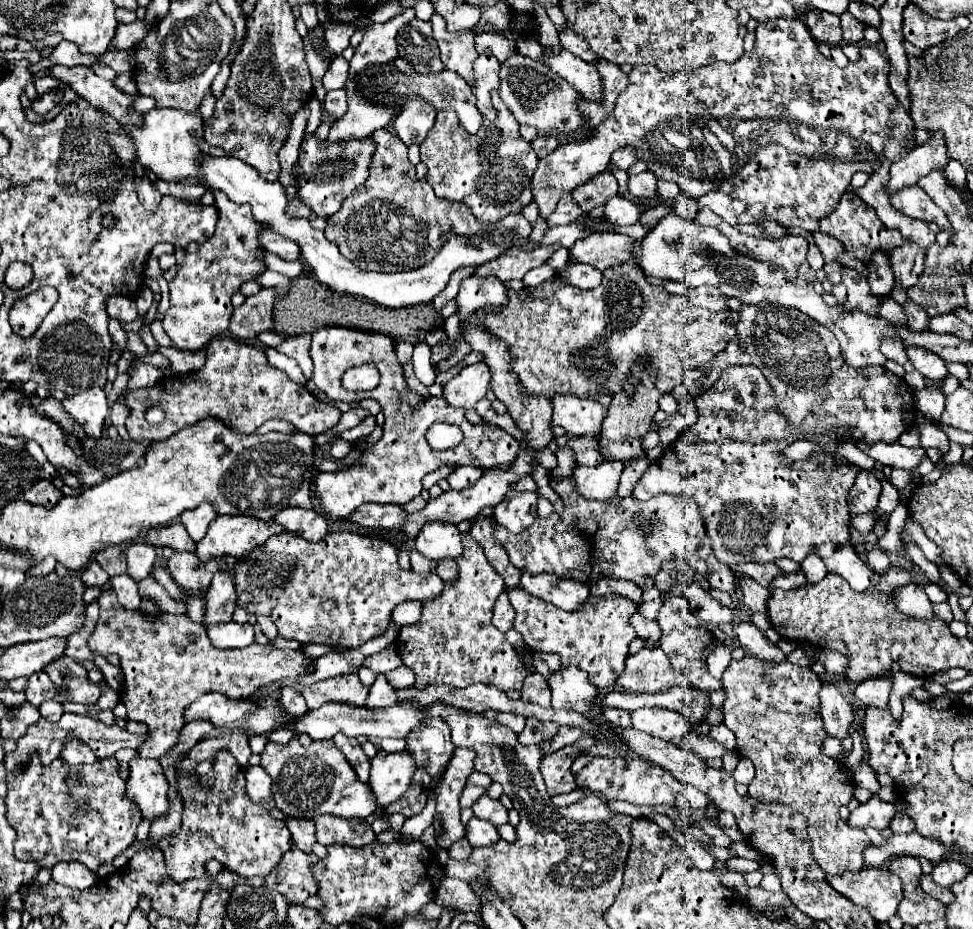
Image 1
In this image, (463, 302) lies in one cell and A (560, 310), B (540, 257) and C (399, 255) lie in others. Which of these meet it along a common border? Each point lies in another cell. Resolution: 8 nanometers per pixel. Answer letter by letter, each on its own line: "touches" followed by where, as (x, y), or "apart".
A: touches (502, 307)
B: touches (490, 275)
C: apart

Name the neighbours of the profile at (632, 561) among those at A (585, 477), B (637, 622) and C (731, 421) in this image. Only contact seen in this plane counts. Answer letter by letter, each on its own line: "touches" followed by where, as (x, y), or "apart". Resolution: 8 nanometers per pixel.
A: touches (585, 496)
B: apart
C: touches (700, 516)

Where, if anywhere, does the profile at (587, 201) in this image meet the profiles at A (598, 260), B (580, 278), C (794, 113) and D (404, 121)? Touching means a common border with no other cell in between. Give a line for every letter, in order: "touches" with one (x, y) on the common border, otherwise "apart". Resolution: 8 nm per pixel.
A: apart
B: apart
C: touches (588, 180)
D: apart

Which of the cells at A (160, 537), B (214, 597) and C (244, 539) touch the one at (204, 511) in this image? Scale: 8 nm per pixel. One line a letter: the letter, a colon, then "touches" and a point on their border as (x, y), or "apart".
A: touches (186, 531)
B: apart
C: touches (207, 530)

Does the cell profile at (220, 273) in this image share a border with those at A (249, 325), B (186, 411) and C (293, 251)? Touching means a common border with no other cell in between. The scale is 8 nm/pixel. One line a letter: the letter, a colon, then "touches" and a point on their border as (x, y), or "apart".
A: touches (228, 321)
B: touches (214, 338)
C: touches (260, 241)

